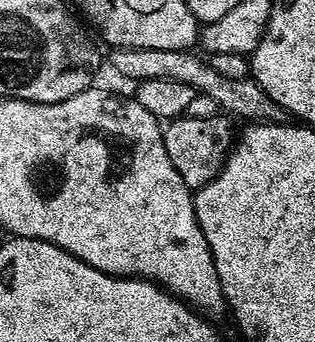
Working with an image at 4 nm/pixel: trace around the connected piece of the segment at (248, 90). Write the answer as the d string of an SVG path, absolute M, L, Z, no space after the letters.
M118 48L111 54L114 54L111 56L110 62L114 65L115 72L131 78L131 83L137 84L144 80L156 80L157 78L180 80L180 84L188 84L195 92L204 96L212 96L212 100L216 100L219 111L229 112L235 119L247 118L245 121L250 124L283 121L282 107L274 103L272 96L268 96L268 92L264 92L264 88L260 88L260 84L254 81L253 77L232 80L231 77L216 72L216 68L212 68L209 61L202 59L201 62L190 50L165 50L164 48L124 50Z

